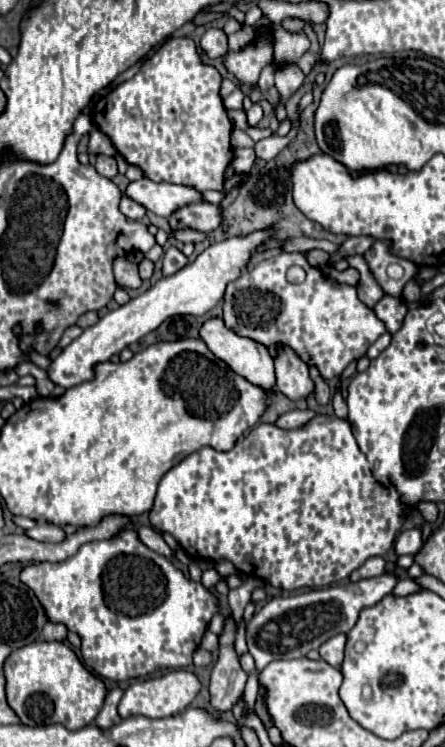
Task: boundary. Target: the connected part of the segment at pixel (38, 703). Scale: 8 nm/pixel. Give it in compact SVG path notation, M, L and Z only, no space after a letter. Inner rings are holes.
M35 642L17 648L5 660L7 704L25 726L63 724L69 730L91 724L105 700L105 684L79 662L77 654L63 642Z

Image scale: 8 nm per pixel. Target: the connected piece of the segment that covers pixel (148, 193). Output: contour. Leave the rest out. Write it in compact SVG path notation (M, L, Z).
M149 178L129 182L125 196L129 196L131 200L145 206L149 212L163 216L163 218L171 216L173 210L177 210L185 204L201 202L201 194L195 188L175 186L175 184L165 184L165 182L157 184Z

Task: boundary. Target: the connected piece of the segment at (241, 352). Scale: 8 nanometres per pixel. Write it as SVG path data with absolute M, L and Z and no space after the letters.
M209 318L205 320L205 324L199 330L201 340L207 344L207 348L219 358L223 360L235 374L247 378L249 382L271 390L275 386L275 370L273 370L273 358L269 356L269 350L263 344L257 344L255 340L249 340L245 336L237 336L233 330L225 328L225 322L221 318Z

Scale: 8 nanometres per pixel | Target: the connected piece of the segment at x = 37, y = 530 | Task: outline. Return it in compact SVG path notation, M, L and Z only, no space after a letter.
M43 522L31 530L25 530L25 536L33 538L33 540L41 540L41 542L61 542L65 538L65 532L55 524Z

